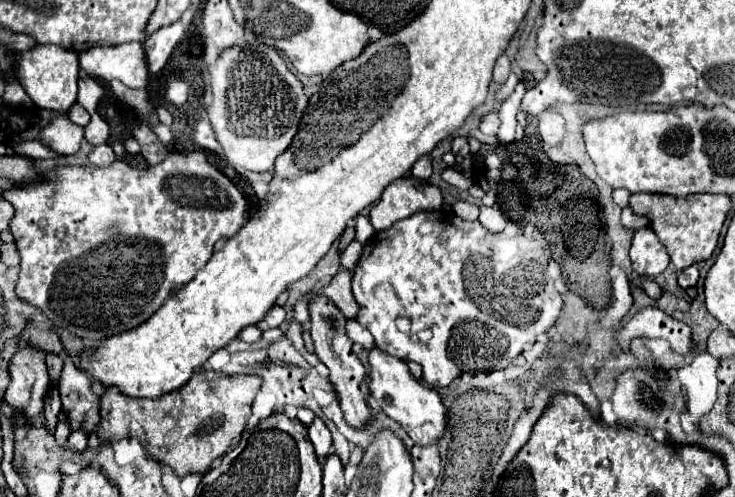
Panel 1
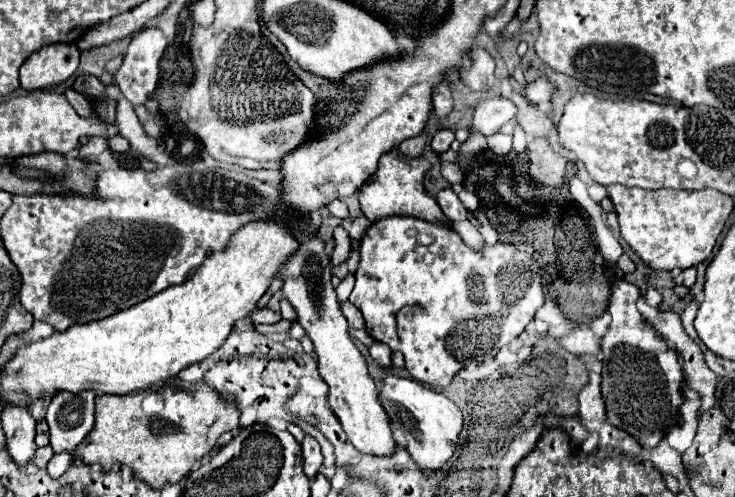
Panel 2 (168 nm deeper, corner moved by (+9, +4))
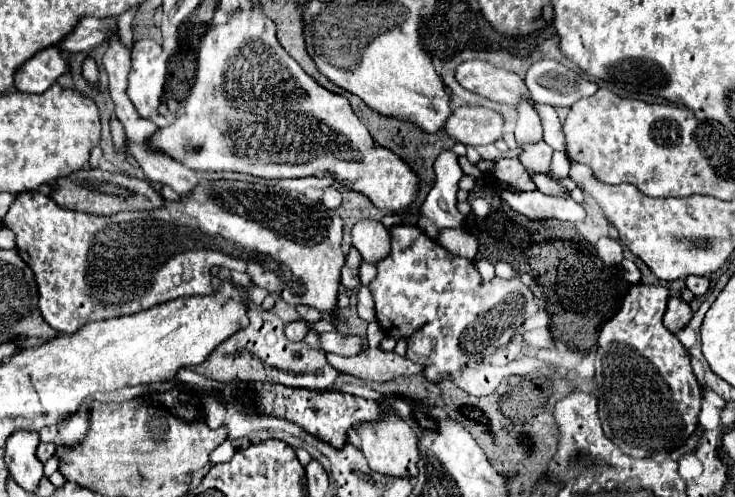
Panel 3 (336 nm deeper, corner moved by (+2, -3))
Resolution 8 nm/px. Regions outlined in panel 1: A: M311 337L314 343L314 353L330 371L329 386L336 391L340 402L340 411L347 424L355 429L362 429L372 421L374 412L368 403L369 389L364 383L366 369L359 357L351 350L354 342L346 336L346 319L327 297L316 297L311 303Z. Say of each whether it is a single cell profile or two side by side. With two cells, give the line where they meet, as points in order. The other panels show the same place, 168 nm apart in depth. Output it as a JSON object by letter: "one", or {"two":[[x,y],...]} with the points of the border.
{"A":"one"}

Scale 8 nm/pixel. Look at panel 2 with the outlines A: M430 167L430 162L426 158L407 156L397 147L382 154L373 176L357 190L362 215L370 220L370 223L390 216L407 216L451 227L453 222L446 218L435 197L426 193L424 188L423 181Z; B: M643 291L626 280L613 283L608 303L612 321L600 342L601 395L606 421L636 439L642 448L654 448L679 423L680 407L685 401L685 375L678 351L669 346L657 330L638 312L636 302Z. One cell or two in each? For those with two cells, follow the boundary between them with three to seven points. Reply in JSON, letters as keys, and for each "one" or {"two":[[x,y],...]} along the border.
{"A":"one","B":"one"}

